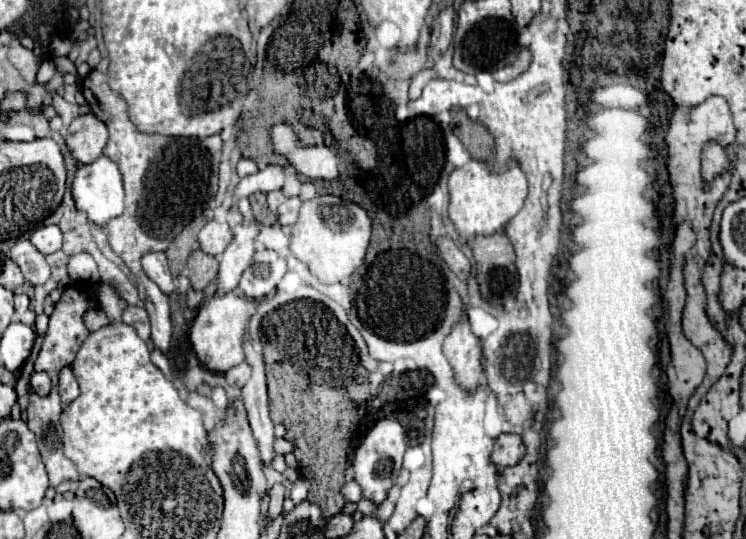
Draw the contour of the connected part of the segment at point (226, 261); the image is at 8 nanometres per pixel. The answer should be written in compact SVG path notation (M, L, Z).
M240 223L234 227L234 239L228 249L220 257L220 273L218 273L218 291L228 293L238 287L238 281L244 269L250 265L252 255L256 251L254 243L260 233L260 225L256 223Z

